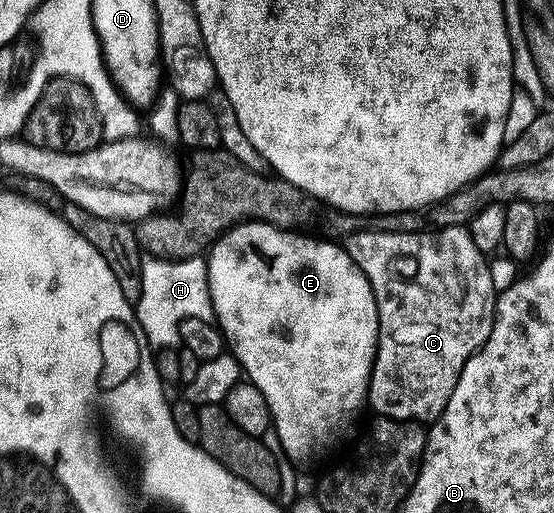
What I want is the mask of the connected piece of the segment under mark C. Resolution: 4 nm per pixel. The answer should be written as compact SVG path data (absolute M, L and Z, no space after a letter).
M444 226L428 232L417 234L397 234L395 232L381 232L380 230L359 230L345 239L347 255L357 264L357 268L369 280L371 291L375 297L375 307L379 317L379 341L375 347L375 363L371 365L371 376L367 380L366 401L376 411L376 415L393 418L400 422L430 423L443 417L443 409L449 404L449 396L453 396L453 388L457 388L457 380L469 360L469 356L476 354L485 344L487 333L495 319L494 313L489 312L493 306L493 287L491 285L491 268L488 259L479 251L477 244L473 244L471 232L467 226Z

